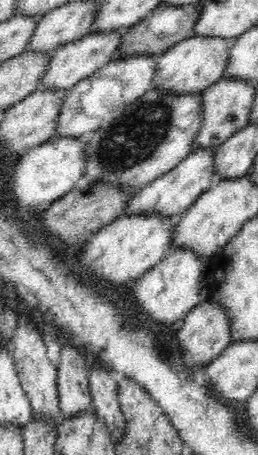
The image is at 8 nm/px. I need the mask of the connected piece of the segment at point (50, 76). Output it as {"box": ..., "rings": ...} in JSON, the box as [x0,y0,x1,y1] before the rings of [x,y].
{"box":[40,31,124,90],"rings":[[[102,31],[102,33],[90,33],[76,41],[66,43],[60,46],[54,55],[50,56],[48,67],[45,74],[42,76],[40,88],[41,89],[62,89],[70,90],[81,79],[90,77],[97,69],[104,67],[113,59],[115,51],[121,42],[121,35],[124,31]]]}

